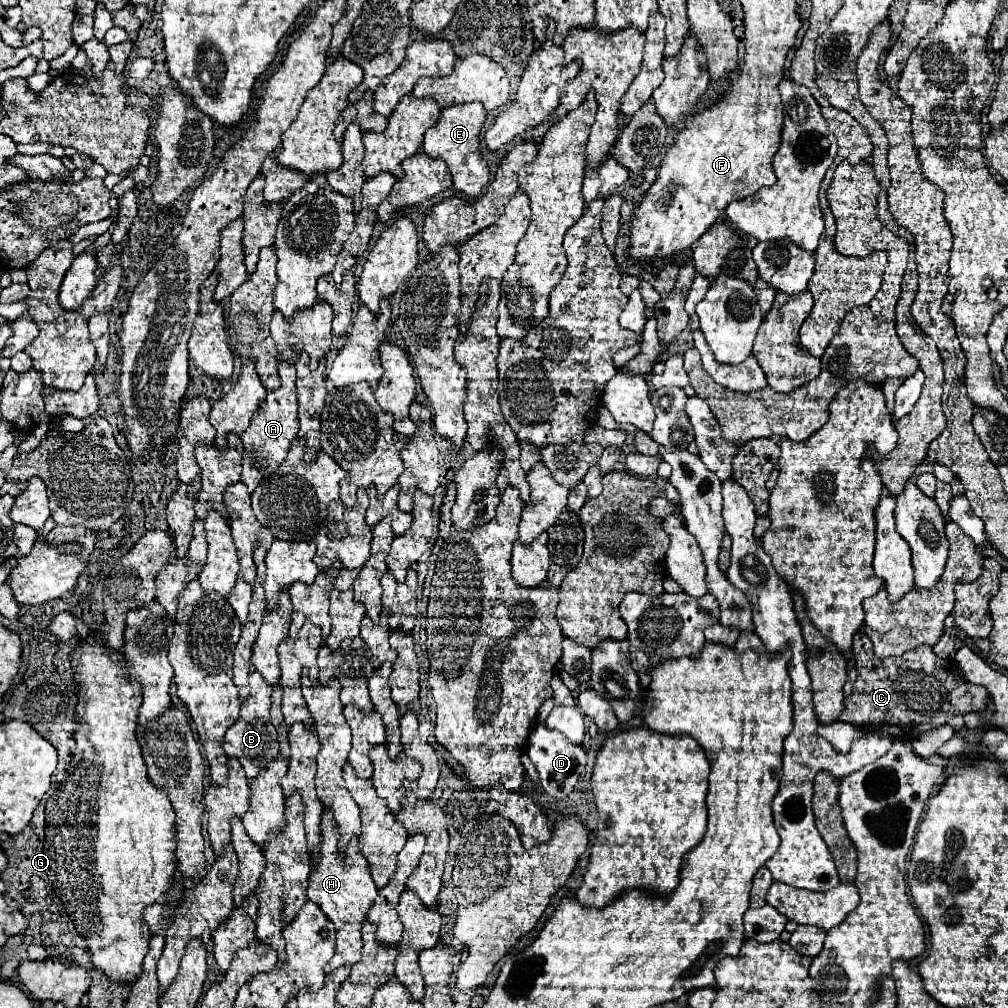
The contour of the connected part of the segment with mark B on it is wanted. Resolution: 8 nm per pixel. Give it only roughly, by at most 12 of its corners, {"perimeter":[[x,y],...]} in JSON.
{"perimeter":[[258,671],[224,735],[252,779],[280,753],[270,723],[272,687]]}

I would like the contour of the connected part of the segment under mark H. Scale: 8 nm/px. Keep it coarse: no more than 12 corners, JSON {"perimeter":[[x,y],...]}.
{"perimeter":[[324,809],[306,893],[336,927],[326,973],[360,961],[378,895],[358,839]]}

